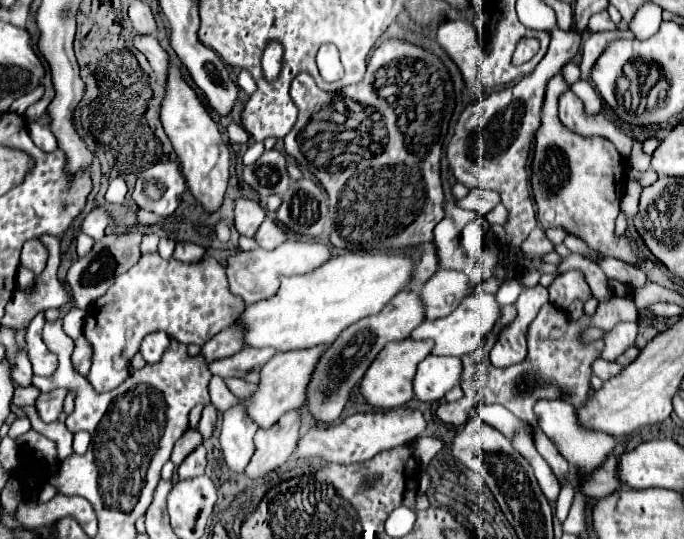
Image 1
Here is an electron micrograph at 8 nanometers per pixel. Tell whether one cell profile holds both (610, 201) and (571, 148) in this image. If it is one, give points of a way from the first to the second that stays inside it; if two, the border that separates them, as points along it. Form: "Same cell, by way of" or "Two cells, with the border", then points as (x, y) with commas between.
Same cell, by way of (583, 178)

